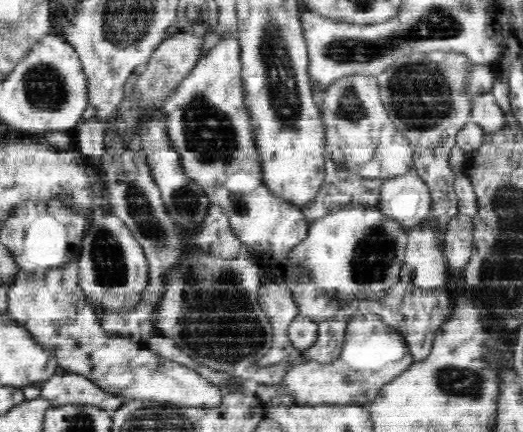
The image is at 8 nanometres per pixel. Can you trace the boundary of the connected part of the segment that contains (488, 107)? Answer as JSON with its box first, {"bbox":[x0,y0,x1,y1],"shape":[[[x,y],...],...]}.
{"bbox":[470,92,504,134],"shape":[[[491,92],[477,95],[471,99],[470,121],[483,127],[487,134],[504,127],[504,112],[495,102]]]}

